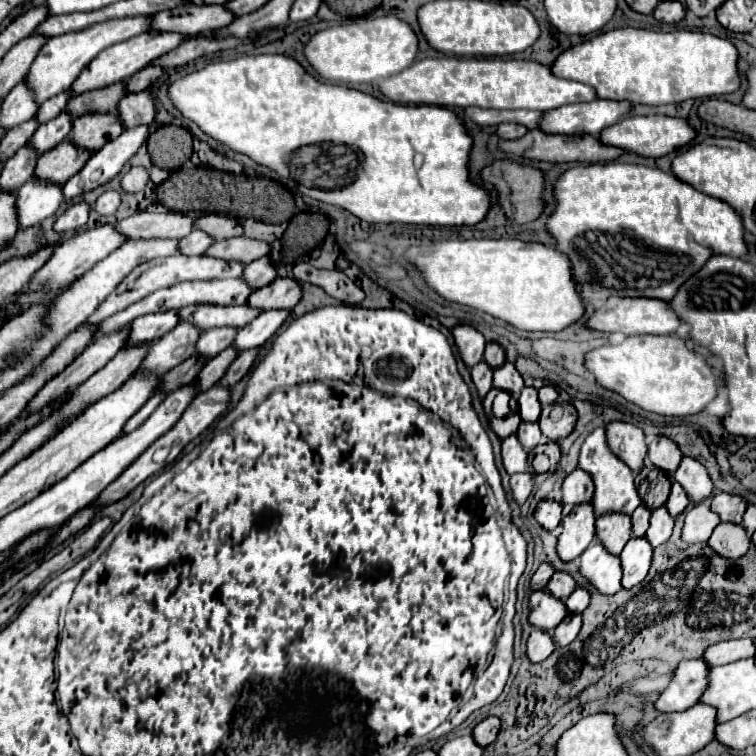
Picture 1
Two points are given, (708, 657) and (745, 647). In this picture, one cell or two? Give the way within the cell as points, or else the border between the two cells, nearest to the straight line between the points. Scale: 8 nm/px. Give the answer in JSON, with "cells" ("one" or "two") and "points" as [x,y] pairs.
{"cells":"one","points":[[726,652]]}

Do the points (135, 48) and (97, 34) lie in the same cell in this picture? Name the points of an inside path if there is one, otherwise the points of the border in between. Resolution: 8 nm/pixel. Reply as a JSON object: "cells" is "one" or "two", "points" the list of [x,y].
{"cells":"two","points":[[68,91],[71,84],[85,69],[85,66],[103,50],[110,48],[113,44],[130,40],[139,34],[143,34],[143,32],[150,31]]}

